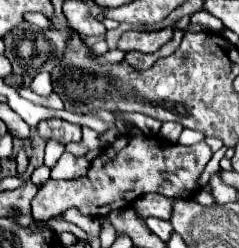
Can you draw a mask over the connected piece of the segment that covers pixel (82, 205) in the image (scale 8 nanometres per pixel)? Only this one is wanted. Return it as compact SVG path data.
M122 135L118 137L110 149L114 153L110 163L90 163L90 169L84 177L72 181L54 181L48 179L32 199L32 217L38 221L48 221L52 217L62 215L66 209L76 207L82 215L102 217L110 211L128 207L134 199L146 193L160 193L172 199L190 199L199 187L198 177L204 171L206 163L212 157L212 149L202 141L196 145L178 145L162 141L158 147L150 147L152 143L140 137Z

